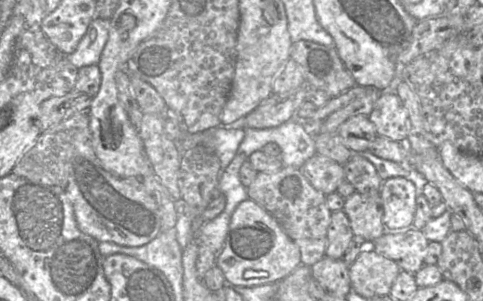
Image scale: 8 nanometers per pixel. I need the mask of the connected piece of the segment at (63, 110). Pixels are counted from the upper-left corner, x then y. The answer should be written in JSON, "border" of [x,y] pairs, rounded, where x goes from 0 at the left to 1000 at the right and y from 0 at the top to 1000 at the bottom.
{"border":[[[147,302],[128,322],[106,322],[83,352],[81,395],[72,412],[85,442],[168,369],[182,369],[190,326],[174,309]]]}

